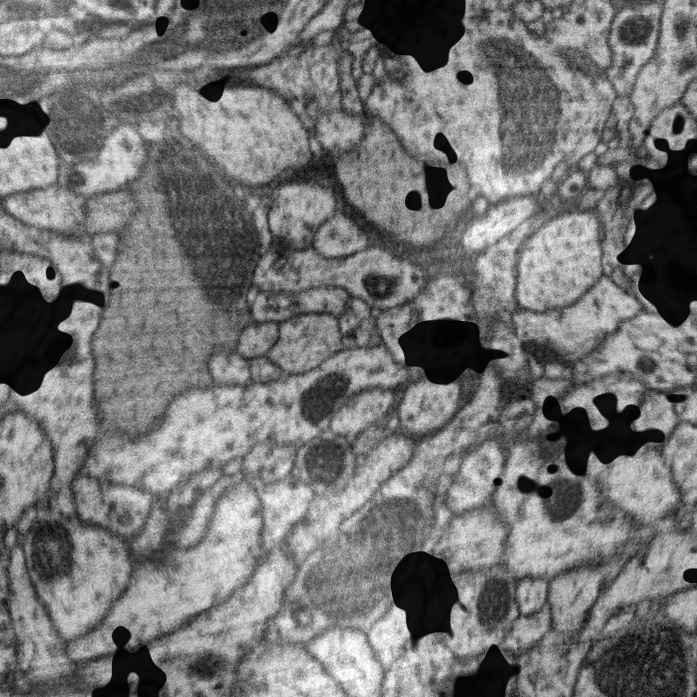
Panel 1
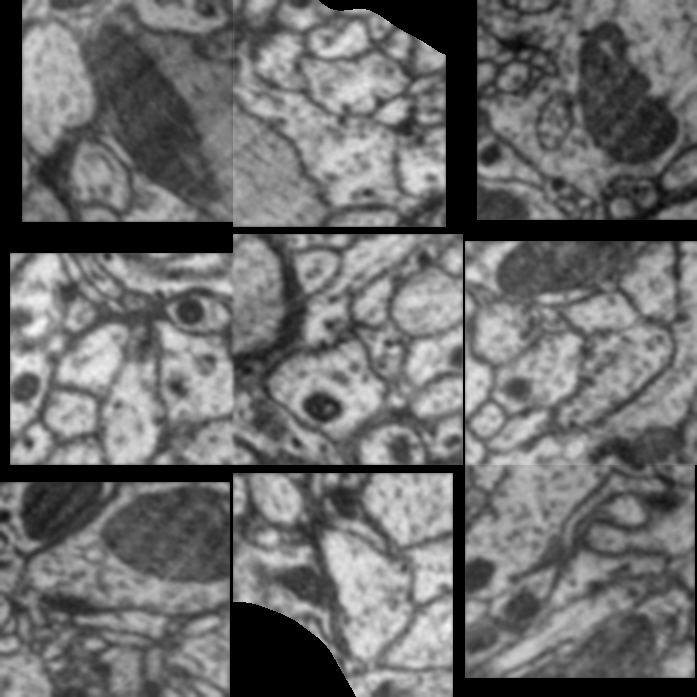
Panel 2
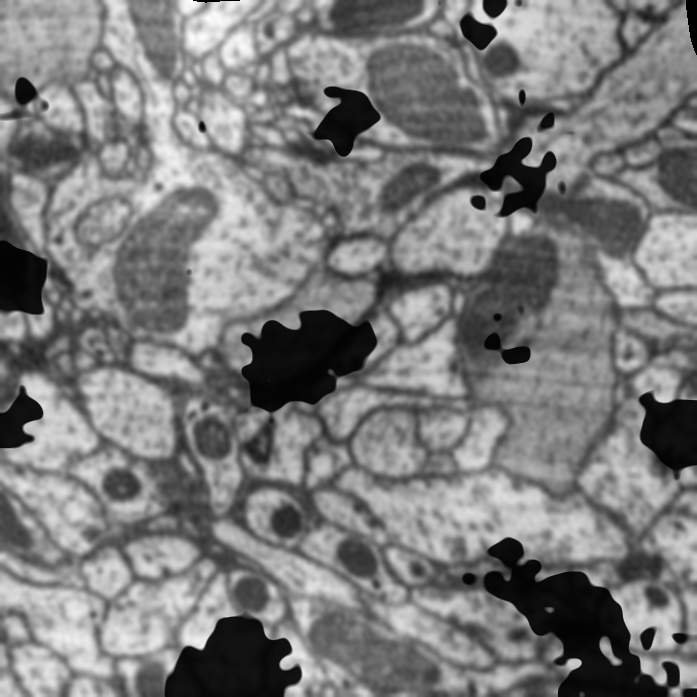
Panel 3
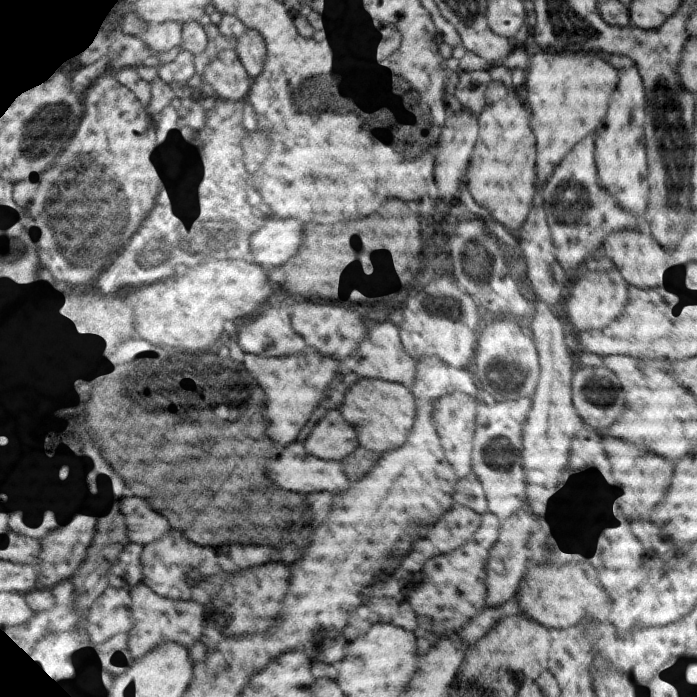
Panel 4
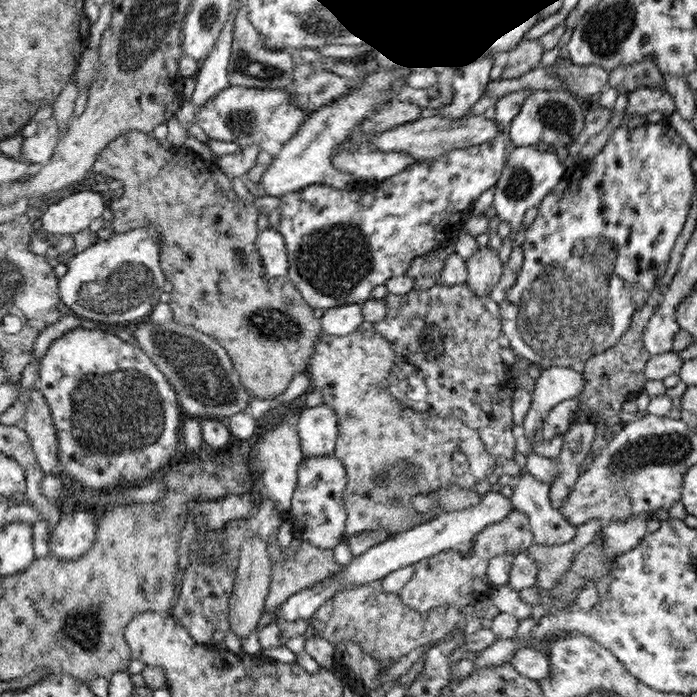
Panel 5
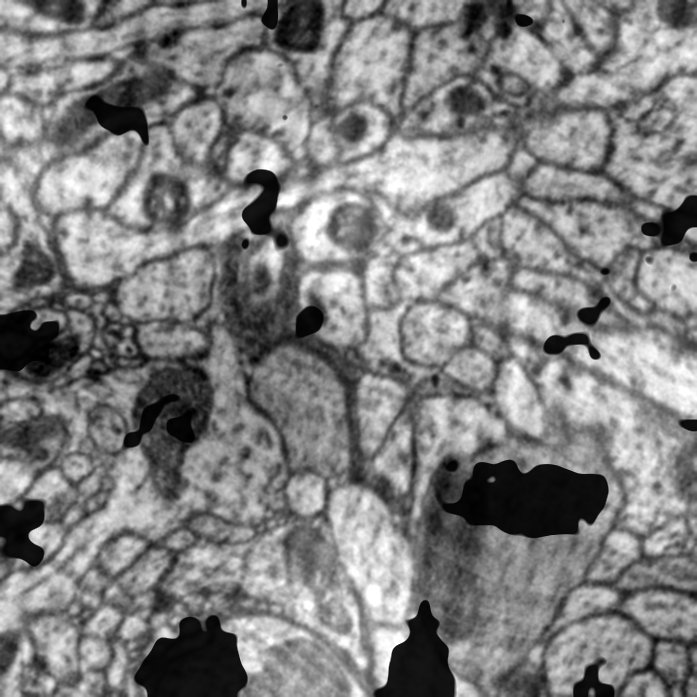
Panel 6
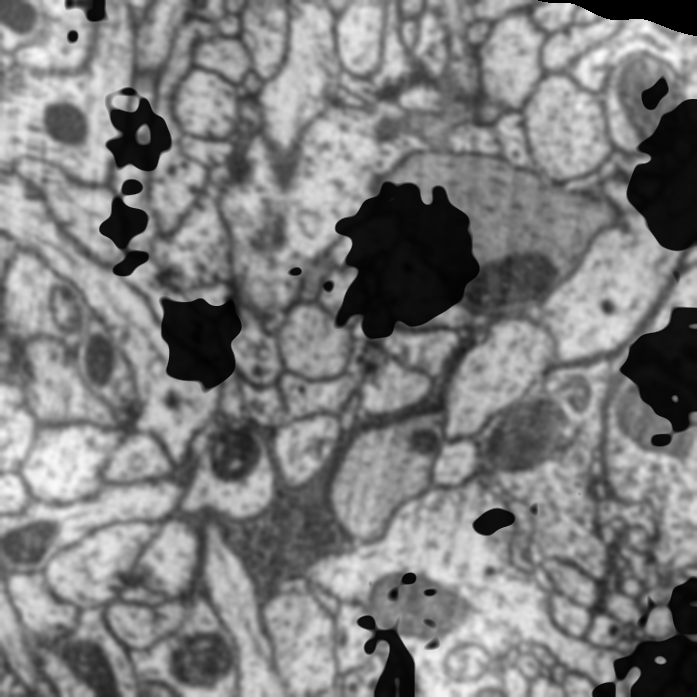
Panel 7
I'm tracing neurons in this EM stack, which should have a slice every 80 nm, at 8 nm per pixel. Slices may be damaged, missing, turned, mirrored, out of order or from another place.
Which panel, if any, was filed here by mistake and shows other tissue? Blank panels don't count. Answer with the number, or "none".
5

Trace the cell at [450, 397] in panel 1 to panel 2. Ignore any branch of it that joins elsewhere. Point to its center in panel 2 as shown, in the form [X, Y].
[390, 456]

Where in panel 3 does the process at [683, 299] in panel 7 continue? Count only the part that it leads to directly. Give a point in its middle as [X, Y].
[531, 32]

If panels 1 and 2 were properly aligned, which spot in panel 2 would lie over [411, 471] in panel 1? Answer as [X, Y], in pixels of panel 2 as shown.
[480, 251]

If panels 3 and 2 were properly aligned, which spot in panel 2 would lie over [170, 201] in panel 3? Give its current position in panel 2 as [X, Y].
[585, 55]

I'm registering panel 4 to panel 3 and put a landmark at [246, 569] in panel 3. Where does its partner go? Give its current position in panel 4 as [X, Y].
[576, 374]

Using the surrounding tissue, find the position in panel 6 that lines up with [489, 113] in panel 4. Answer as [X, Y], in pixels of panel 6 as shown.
[138, 317]

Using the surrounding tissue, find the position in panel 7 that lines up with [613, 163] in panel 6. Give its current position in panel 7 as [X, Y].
[93, 185]

